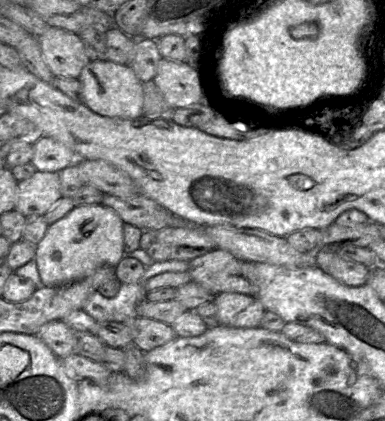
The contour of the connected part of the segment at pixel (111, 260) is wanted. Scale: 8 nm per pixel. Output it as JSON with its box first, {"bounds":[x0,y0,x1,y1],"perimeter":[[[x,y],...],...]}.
{"bounds":[35,204,125,286],"perimeter":[[[102,204],[76,206],[63,218],[49,225],[35,250],[35,261],[43,286],[66,285],[89,276],[102,266],[116,267],[125,255],[123,251],[123,225],[124,222],[120,216]]]}

